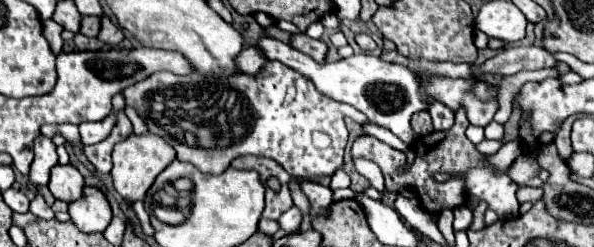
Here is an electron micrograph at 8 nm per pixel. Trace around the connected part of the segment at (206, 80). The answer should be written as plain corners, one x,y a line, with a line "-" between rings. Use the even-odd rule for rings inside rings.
267,61
267,63
263,65
261,73
257,73
257,75
239,75
239,77
227,77
227,79
225,79
225,77
219,77
219,75
201,75
201,73
195,73
195,71
189,73
189,75
175,75
175,73
159,71
159,73
153,73
151,77
147,77
147,79
143,79
143,81
127,87
127,89
123,91
123,95
125,95
125,103
131,105
131,107
139,113
139,117
147,123
149,131
155,133
155,135
159,135
159,137
163,137
163,139
177,151
177,159
179,159
179,161
191,163
191,165
197,167
201,173
223,173
235,157
257,155
257,157
269,157
269,159
277,161
277,163
279,163
287,173
291,173
293,177
297,177
297,175
303,175
303,177
311,177
311,175
331,175
331,173
335,173
335,169
341,167
341,163
343,163
343,149
345,149
345,145
347,145
347,135
349,135
349,133
347,133
347,127
345,127
343,119
345,119
345,117
351,117
351,119
353,119
353,115
355,115
355,109
353,109
353,107
321,95
321,93
311,85
311,81
307,81
303,75
295,73
293,69
289,69
287,65
283,65
283,63
279,63
279,61

